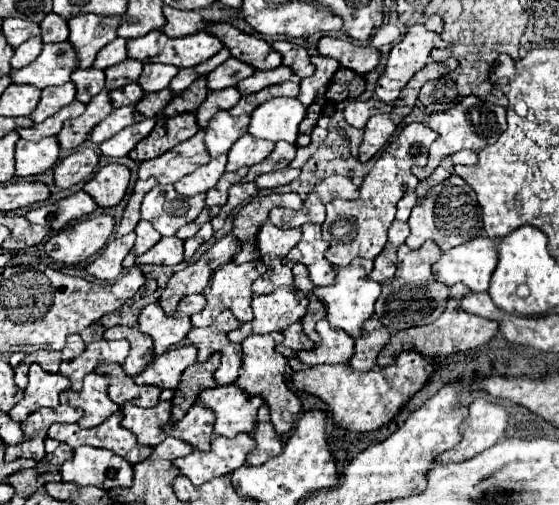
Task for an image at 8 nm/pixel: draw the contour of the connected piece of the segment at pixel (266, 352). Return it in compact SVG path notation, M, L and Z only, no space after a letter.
M272 332L272 334L254 334L254 336L248 336L244 342L242 342L242 368L240 368L240 376L236 380L236 384L246 390L248 394L252 396L262 396L266 400L266 404L270 406L270 414L272 414L272 424L276 428L278 434L286 434L300 410L302 410L302 402L300 398L288 388L286 384L286 364L288 360L276 352L276 346L284 340L282 332Z

